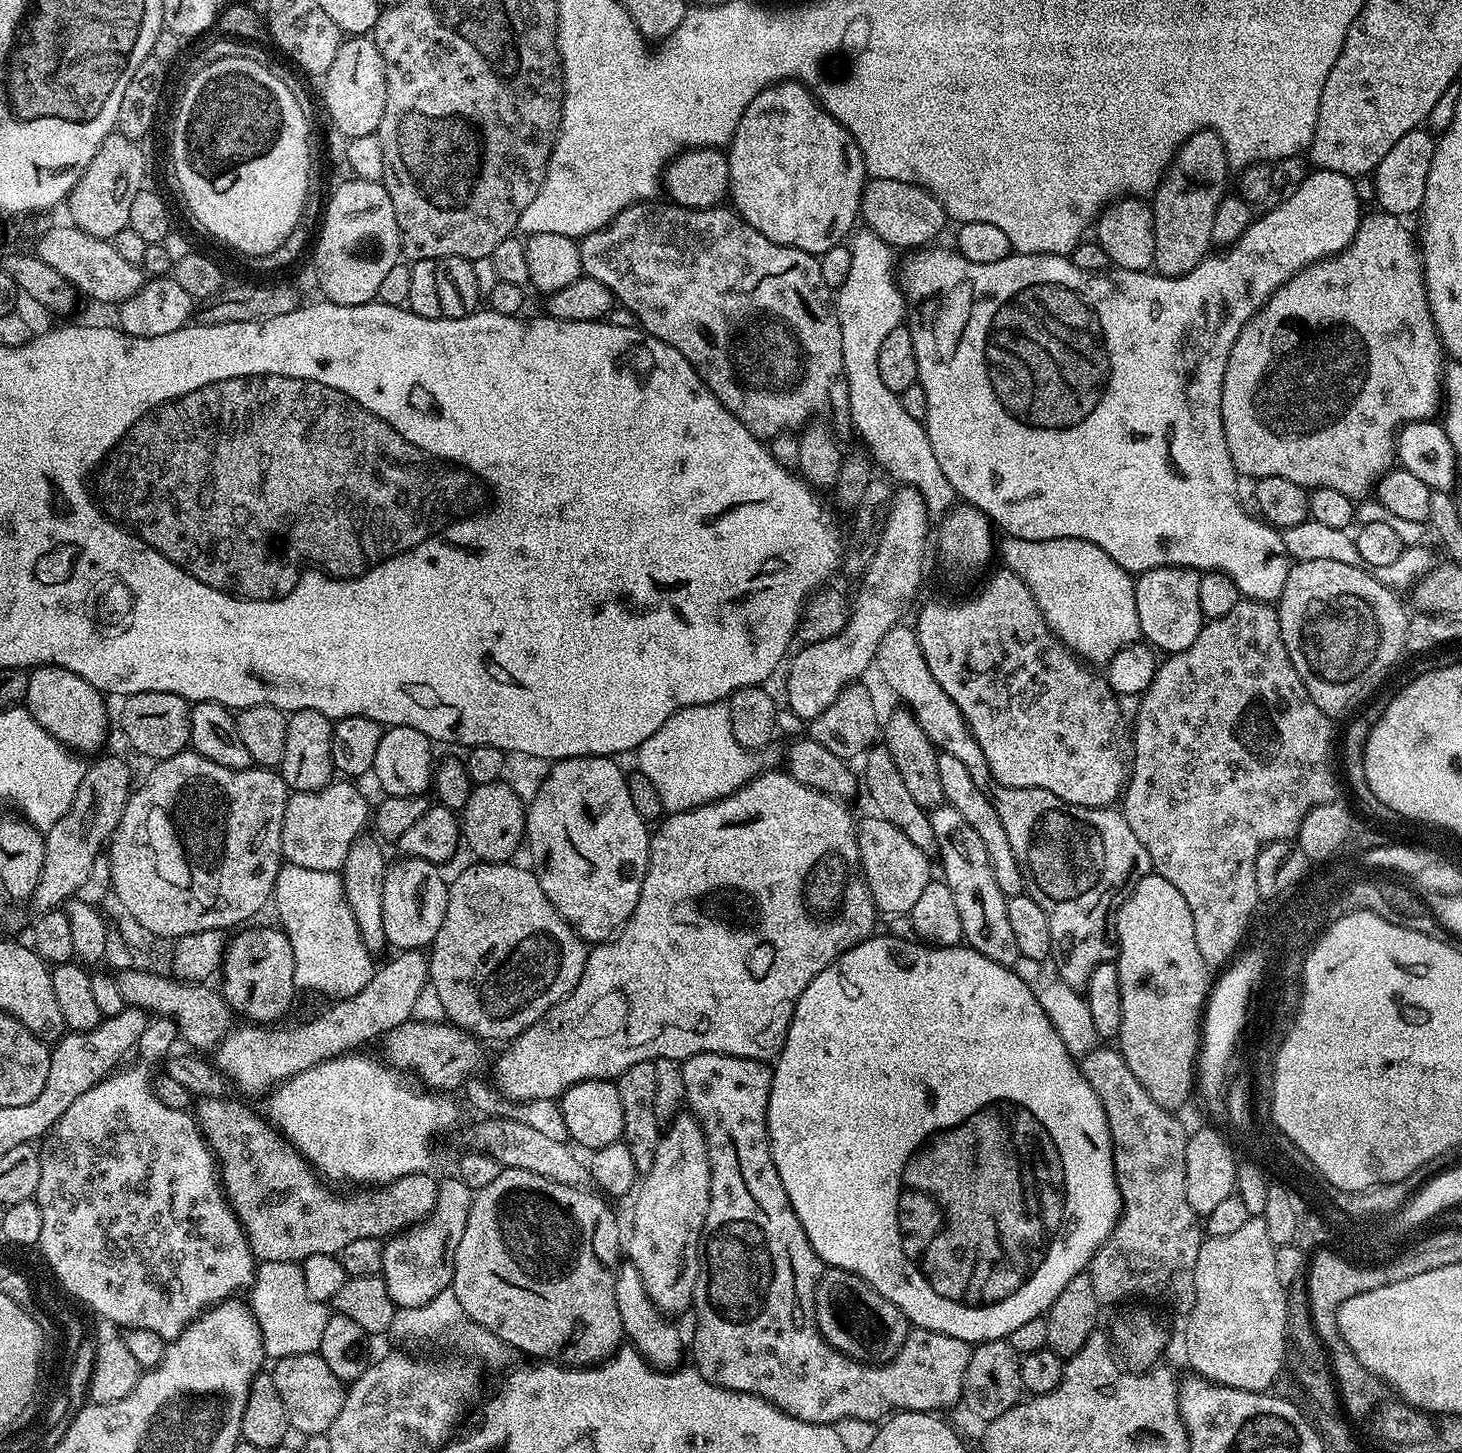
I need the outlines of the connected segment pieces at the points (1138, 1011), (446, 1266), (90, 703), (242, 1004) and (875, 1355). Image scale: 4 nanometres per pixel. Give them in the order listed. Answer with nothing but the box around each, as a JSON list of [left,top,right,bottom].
[[1114,874,1210,1110],[381,1176,474,1308],[28,664,108,754],[222,926,298,1026],[816,1267,908,1364]]

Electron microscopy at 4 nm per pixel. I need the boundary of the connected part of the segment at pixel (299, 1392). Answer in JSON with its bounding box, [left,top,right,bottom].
[270,1352,346,1437]

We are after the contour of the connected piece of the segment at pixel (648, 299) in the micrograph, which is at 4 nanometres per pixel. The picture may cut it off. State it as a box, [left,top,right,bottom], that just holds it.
[579,202,850,438]

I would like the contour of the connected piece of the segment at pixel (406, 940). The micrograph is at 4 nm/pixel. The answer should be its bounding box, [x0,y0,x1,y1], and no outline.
[382,856,449,950]

